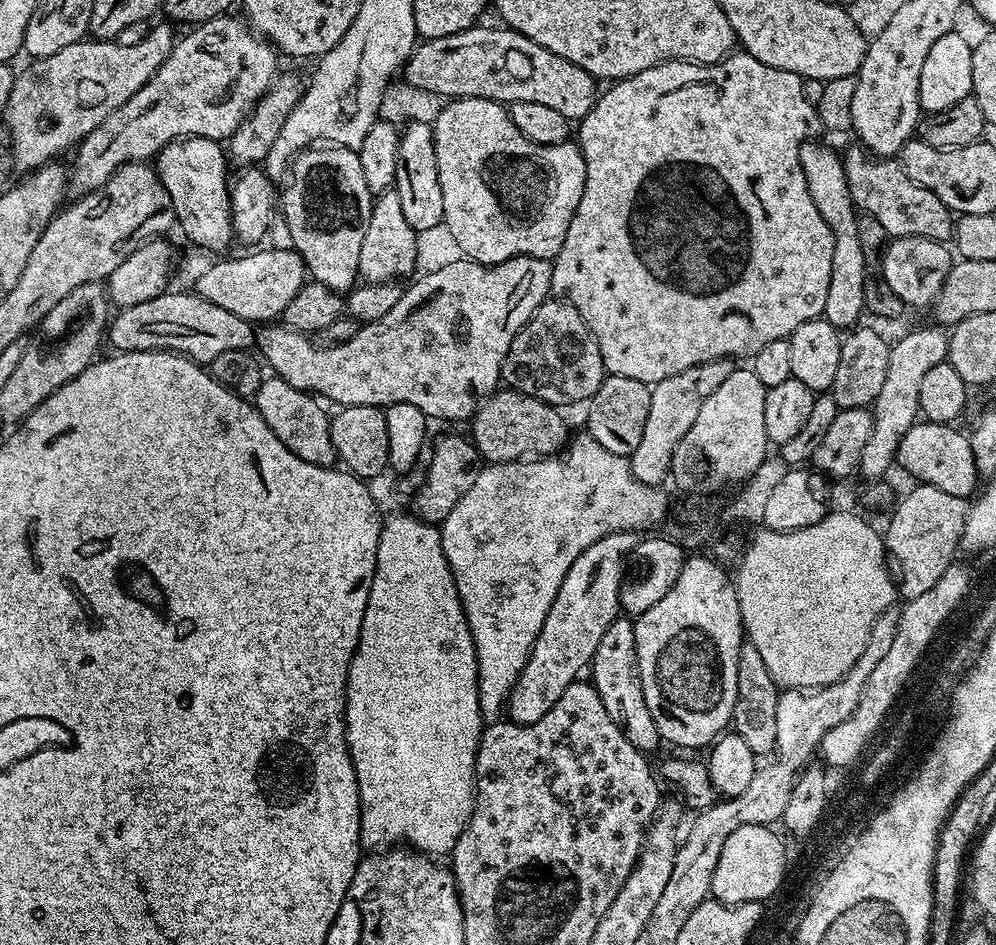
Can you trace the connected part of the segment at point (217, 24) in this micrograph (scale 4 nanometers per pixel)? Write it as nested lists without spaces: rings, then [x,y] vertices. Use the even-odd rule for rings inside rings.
[[[225,14],[218,18],[210,18],[206,22],[195,25],[184,37],[177,39],[172,45],[172,53],[162,62],[162,66],[134,94],[134,98],[126,98],[118,110],[106,114],[90,134],[81,140],[75,149],[70,171],[68,173],[68,192],[79,198],[98,192],[117,170],[127,164],[148,162],[170,142],[184,140],[188,136],[194,138],[210,138],[227,141],[238,130],[238,126],[248,117],[252,107],[266,94],[273,80],[278,75],[276,68],[277,49],[273,48],[263,36],[252,31],[251,27],[239,15]]]

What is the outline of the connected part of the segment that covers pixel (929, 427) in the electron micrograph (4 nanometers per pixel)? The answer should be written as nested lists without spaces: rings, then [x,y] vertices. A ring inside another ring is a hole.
[[[917,421],[903,434],[896,447],[895,463],[900,464],[919,483],[930,484],[946,494],[968,498],[977,491],[980,475],[974,462],[971,439],[955,428],[952,424]]]

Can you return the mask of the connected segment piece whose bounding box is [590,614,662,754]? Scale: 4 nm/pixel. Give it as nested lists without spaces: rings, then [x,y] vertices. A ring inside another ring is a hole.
[[[621,614],[614,622],[610,622],[610,626],[606,626],[606,634],[602,634],[602,642],[598,642],[598,650],[590,665],[590,683],[598,690],[598,698],[602,698],[606,714],[614,718],[614,722],[624,731],[625,738],[640,752],[652,754],[662,744],[662,737],[658,726],[654,726],[654,714],[650,714],[650,706],[646,706],[646,694],[642,694],[638,646],[634,642],[636,625],[626,616]]]

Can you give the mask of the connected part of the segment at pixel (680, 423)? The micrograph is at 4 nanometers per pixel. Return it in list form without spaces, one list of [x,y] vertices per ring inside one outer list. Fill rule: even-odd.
[[[721,358],[690,366],[690,370],[682,370],[682,374],[670,374],[670,378],[662,378],[662,382],[651,385],[650,415],[646,417],[642,439],[630,458],[632,473],[640,482],[660,486],[665,483],[664,479],[669,479],[678,442],[682,442],[682,438],[686,438],[686,430],[694,426],[706,398],[710,398],[710,394],[714,394],[714,390],[718,390],[726,378],[730,378],[733,370],[733,361]]]

